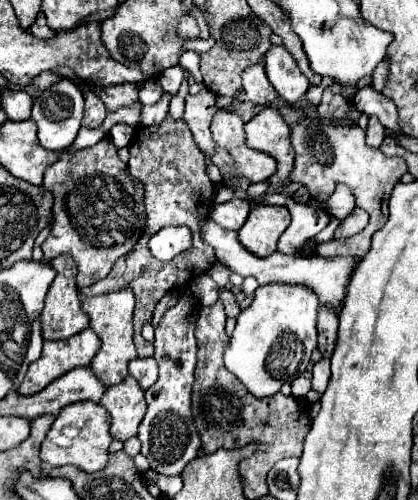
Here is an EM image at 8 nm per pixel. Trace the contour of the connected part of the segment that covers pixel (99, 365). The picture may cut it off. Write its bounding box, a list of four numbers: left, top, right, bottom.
[82,288,136,386]

